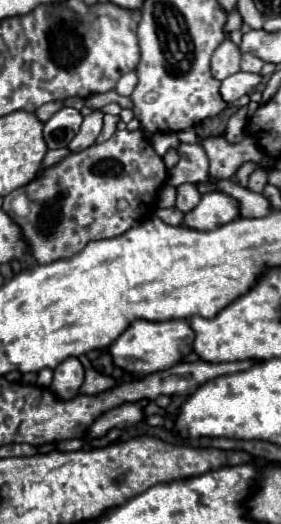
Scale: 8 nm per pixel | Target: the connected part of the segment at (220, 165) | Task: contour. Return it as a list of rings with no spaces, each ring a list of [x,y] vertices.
[[[223,135],[207,137],[201,145],[209,157],[209,175],[213,179],[231,179],[243,163],[259,163],[263,159],[261,149],[249,135],[239,143],[229,143]]]

